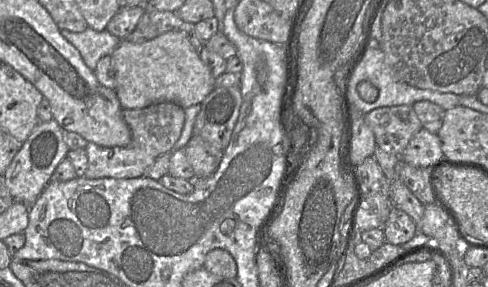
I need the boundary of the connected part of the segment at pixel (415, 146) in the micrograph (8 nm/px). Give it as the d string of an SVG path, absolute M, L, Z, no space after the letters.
M424 128L411 138L400 159L416 167L434 167L450 160L444 157L439 136Z

